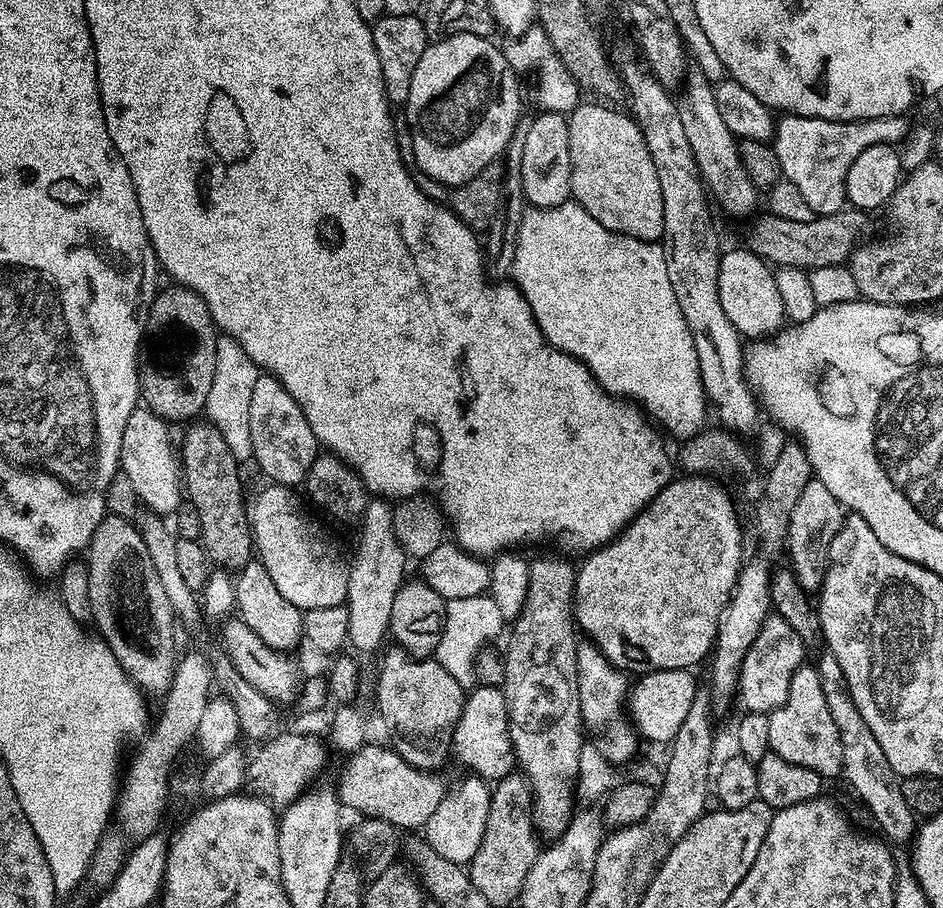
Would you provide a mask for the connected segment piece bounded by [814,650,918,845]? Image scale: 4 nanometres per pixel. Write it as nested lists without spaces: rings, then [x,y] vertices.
[[[827,650],[821,652],[820,661],[815,661],[814,667],[820,673],[826,706],[830,706],[834,726],[838,726],[842,738],[842,780],[856,791],[857,798],[868,807],[873,822],[884,831],[882,836],[885,841],[893,845],[904,844],[907,840],[909,843],[918,831],[918,817],[910,810],[910,806],[906,806],[906,798],[902,798],[900,784],[894,779],[893,770],[886,762],[886,754],[882,754],[882,746],[878,746],[878,738],[870,734],[866,718],[858,714],[858,706],[854,706],[852,695],[848,693],[838,658],[834,658],[834,654]]]

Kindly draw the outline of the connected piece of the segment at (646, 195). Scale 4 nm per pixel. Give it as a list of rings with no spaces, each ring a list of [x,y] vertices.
[[[581,102],[568,116],[570,130],[570,166],[572,167],[571,199],[588,211],[590,218],[598,218],[606,230],[614,230],[623,236],[639,240],[659,241],[664,234],[662,214],[662,186],[658,186],[658,170],[654,170],[654,158],[646,150],[642,130],[627,111],[615,112],[615,107],[604,102]]]

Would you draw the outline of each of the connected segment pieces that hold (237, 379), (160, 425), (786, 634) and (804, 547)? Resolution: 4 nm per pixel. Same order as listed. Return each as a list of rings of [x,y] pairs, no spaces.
[[[223,334],[216,337],[216,349],[214,350],[214,382],[210,382],[210,394],[206,394],[203,415],[207,423],[213,424],[218,434],[225,439],[230,454],[237,462],[253,459],[250,429],[249,407],[251,388],[258,375],[256,364],[250,359],[236,340]]]
[[[137,406],[130,418],[126,418],[126,428],[122,430],[119,471],[130,478],[139,503],[157,514],[174,511],[180,500],[182,504],[182,465],[174,444],[172,448],[168,428],[169,425],[147,406]]]
[[[770,614],[765,618],[758,638],[754,638],[754,646],[750,646],[740,667],[738,704],[744,712],[767,714],[778,710],[778,706],[786,702],[786,694],[790,694],[790,680],[805,663],[806,645],[797,629],[793,621],[784,619],[780,614]]]
[[[814,478],[806,482],[790,514],[786,548],[787,551],[790,550],[792,558],[793,574],[791,575],[808,594],[816,594],[820,591],[820,585],[824,582],[824,573],[828,570],[828,551],[842,526],[845,515],[845,509],[838,502],[838,498],[834,498],[834,494],[830,494],[830,490],[826,490],[826,486],[822,486],[820,480]]]

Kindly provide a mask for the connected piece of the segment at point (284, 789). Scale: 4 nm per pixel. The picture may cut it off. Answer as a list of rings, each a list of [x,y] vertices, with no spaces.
[[[288,732],[285,736],[275,735],[261,748],[264,749],[252,761],[247,761],[246,784],[257,797],[267,800],[273,806],[293,804],[299,796],[304,795],[309,787],[308,779],[318,775],[324,764],[323,746],[296,732]]]

